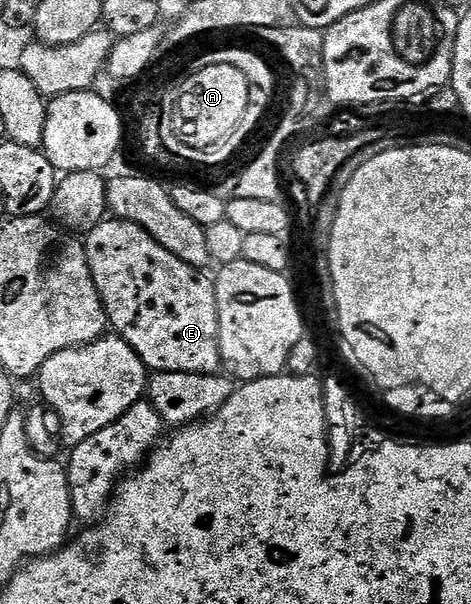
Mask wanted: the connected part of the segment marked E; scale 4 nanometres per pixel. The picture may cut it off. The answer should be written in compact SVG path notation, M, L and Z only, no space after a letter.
M115 216L100 222L86 234L84 250L88 254L98 296L108 314L109 327L128 341L149 371L215 374L221 369L216 284L211 277L204 275L203 269L178 260L178 256L166 252L166 248L162 248L162 244L138 224L123 222Z

